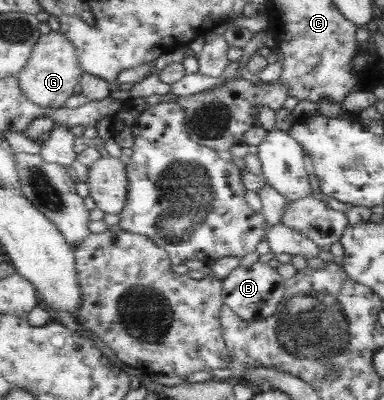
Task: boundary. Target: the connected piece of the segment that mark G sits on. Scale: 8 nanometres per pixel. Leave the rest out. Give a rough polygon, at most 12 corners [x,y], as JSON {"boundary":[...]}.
{"boundary":[[61,31],[44,35],[19,76],[43,107],[63,108],[86,72]]}

